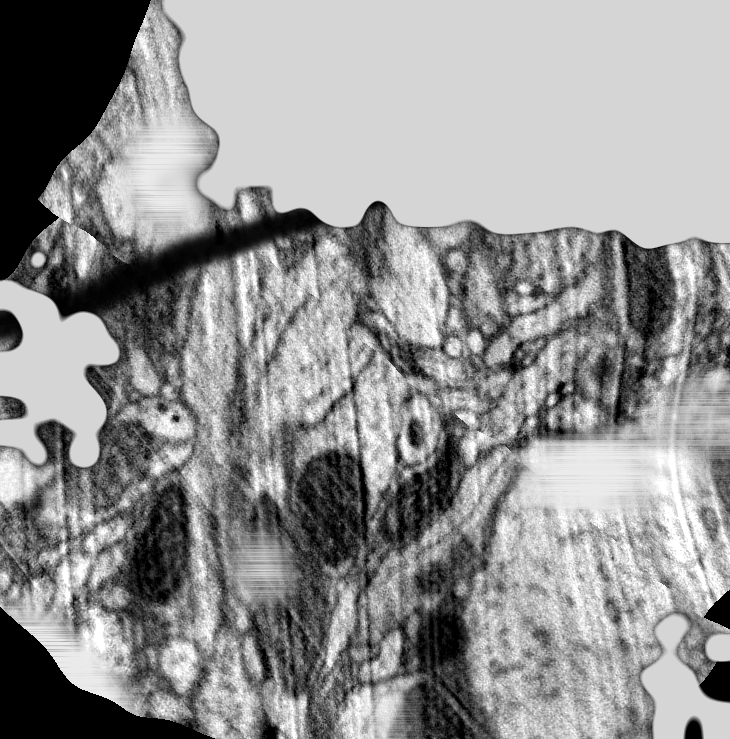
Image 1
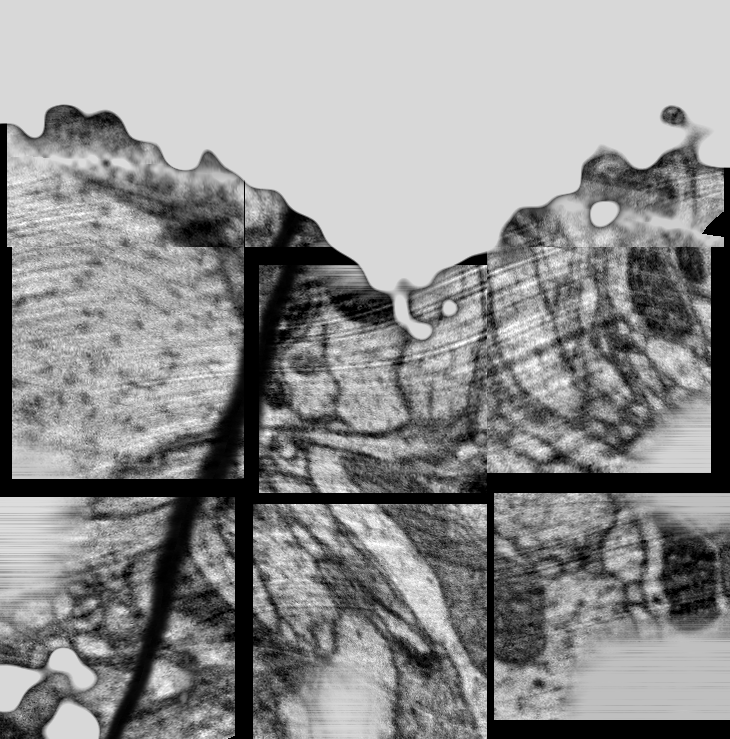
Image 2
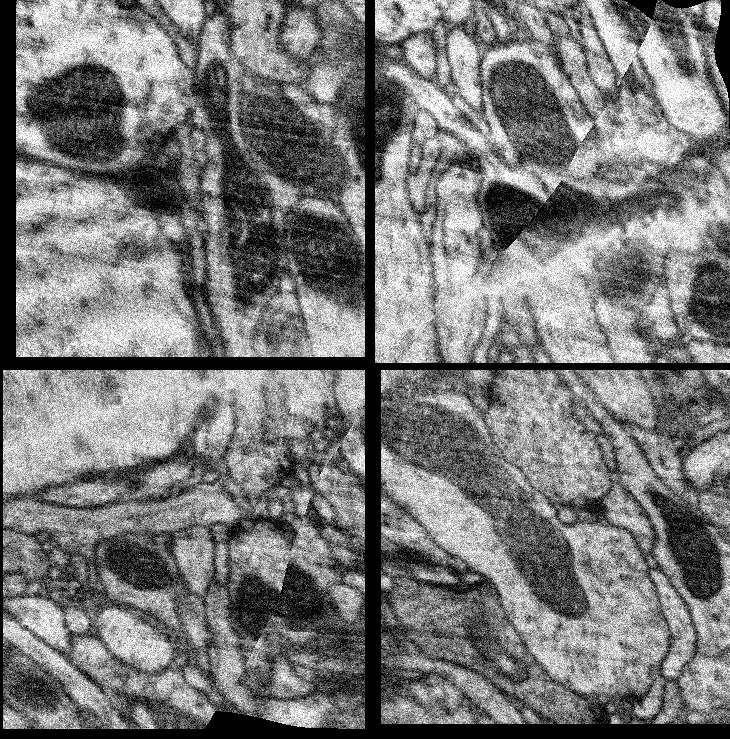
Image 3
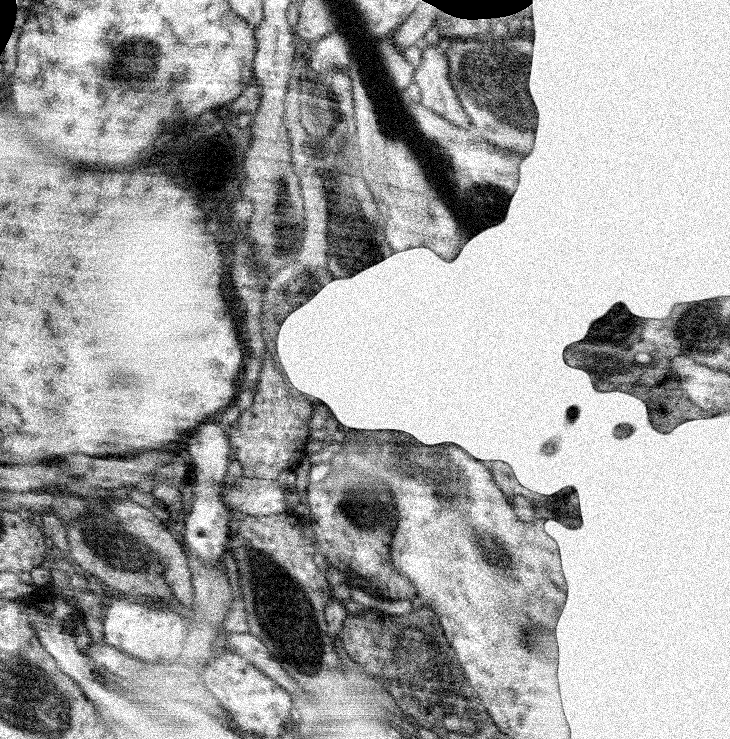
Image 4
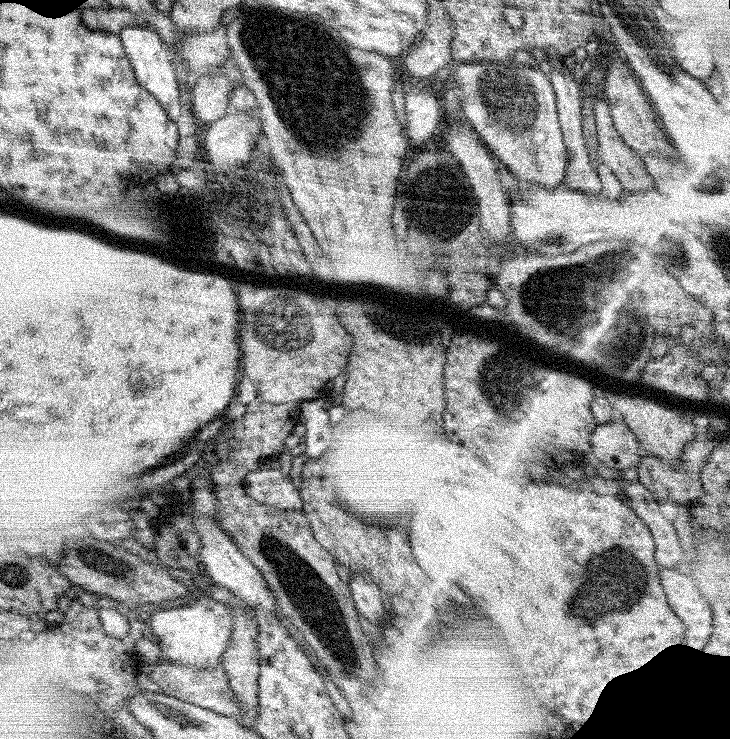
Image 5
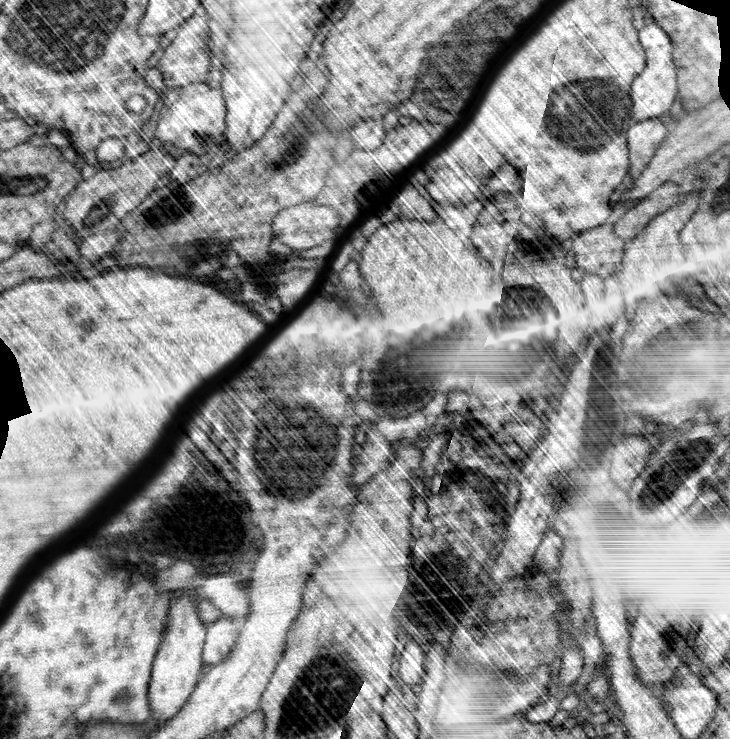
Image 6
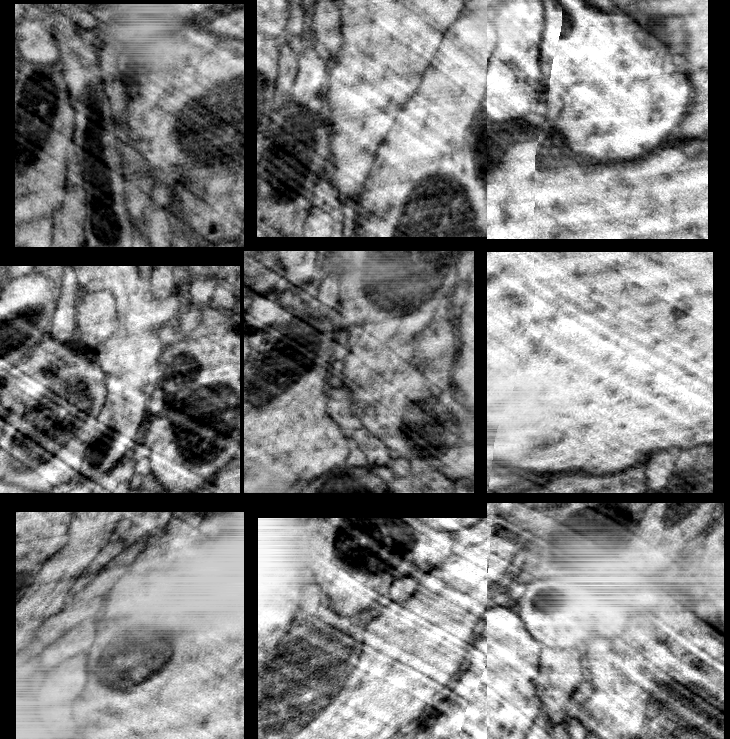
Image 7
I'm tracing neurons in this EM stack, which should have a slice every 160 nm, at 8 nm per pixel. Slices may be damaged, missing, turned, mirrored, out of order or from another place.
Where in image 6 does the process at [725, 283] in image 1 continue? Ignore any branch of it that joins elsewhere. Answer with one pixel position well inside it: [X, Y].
[193, 117]

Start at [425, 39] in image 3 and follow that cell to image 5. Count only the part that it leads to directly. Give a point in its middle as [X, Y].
[425, 122]

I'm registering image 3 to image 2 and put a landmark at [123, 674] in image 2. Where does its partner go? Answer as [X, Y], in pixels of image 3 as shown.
[81, 639]

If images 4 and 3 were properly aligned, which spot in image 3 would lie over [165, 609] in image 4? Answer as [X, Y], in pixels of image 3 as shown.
[161, 608]

